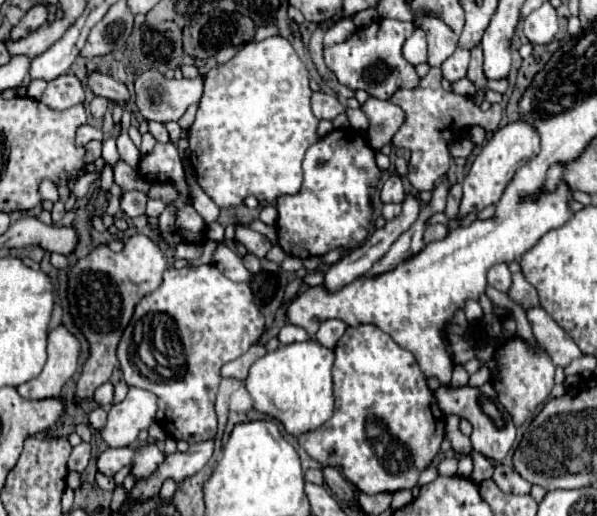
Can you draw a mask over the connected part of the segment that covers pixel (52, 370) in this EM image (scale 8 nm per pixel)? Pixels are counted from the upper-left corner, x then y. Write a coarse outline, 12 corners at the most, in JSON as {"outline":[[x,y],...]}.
{"outline":[[65,325],[49,333],[41,375],[25,399],[57,397],[77,371],[81,343]]}

